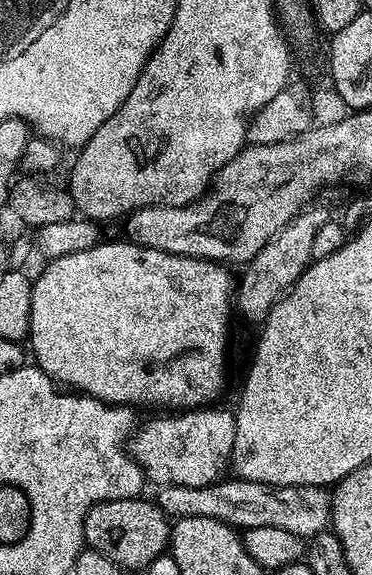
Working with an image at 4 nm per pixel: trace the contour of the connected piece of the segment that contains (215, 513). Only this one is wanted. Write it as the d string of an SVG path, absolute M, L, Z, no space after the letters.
M233 475L230 481L218 479L203 487L163 485L156 490L155 504L170 519L206 517L232 525L238 531L251 527L283 527L302 539L326 532L331 521L331 497L319 485L268 485L245 481Z

